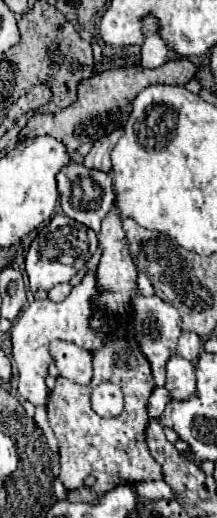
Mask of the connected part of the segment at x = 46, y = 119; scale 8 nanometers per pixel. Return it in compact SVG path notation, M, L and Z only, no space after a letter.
M176 59L168 61L158 69L142 69L142 67L132 67L132 69L110 69L104 73L96 73L88 79L83 80L78 86L76 103L68 105L58 112L58 115L36 114L28 119L28 125L20 131L20 139L30 139L38 135L50 135L56 141L64 143L68 153L76 151L82 143L86 141L96 141L110 131L122 127L128 119L130 111L130 101L148 85L154 83L164 83L164 85L184 85L190 81L196 73L196 67L186 61L186 59Z

